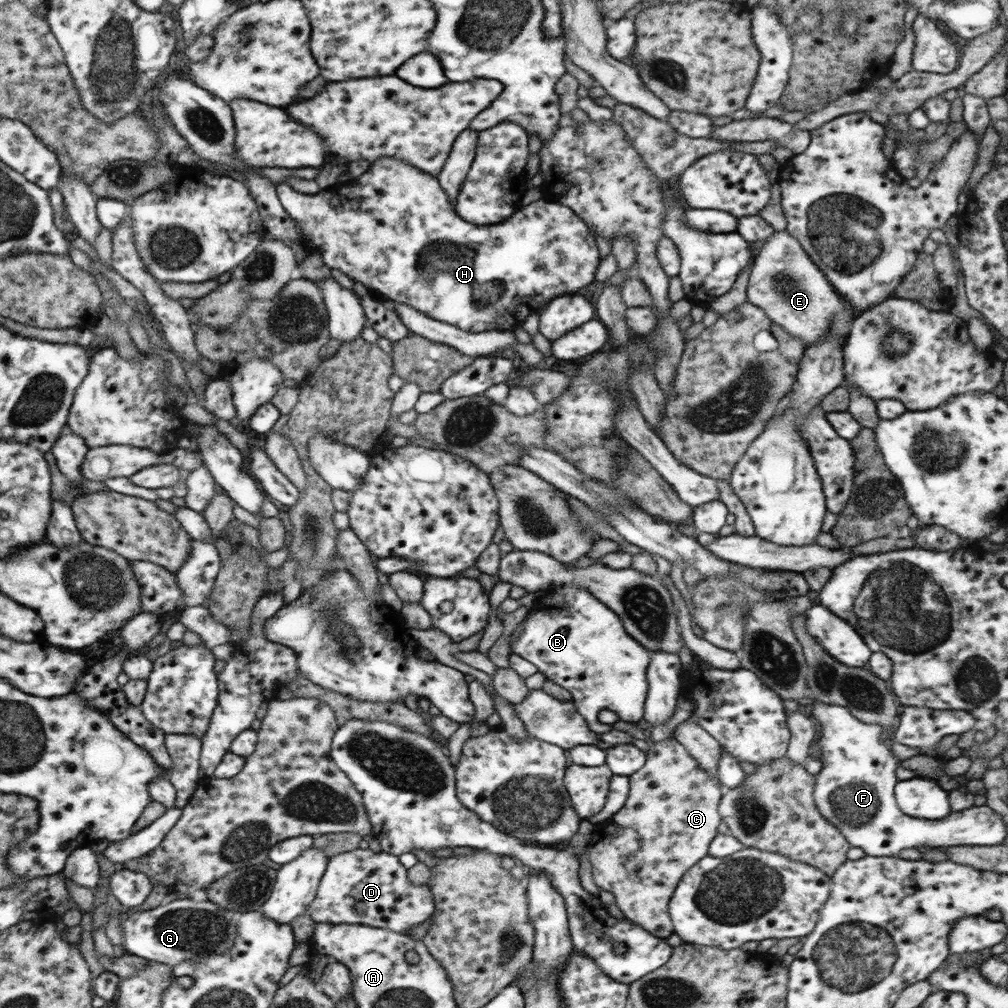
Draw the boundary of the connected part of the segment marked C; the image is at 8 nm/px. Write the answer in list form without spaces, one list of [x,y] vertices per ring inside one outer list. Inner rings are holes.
[[[674,736],[665,740],[655,742],[650,745],[650,750],[647,751],[647,757],[644,766],[629,776],[629,796],[626,803],[616,814],[613,814],[610,819],[606,820],[604,826],[604,835],[596,840],[596,843],[591,846],[587,845],[588,860],[592,867],[592,876],[594,884],[599,888],[608,890],[614,895],[615,904],[623,912],[624,916],[632,922],[632,924],[642,927],[646,932],[650,932],[656,938],[666,939],[674,933],[673,922],[669,913],[669,902],[674,894],[676,886],[680,882],[684,873],[694,864],[698,863],[705,856],[708,856],[709,844],[712,839],[719,833],[718,827],[723,822],[719,813],[719,804],[723,796],[721,793],[722,785],[716,777],[708,774],[705,768],[702,768],[696,760],[688,754],[688,751],[680,744]]]

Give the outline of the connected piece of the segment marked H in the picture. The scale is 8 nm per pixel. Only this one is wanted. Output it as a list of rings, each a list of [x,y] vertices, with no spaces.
[[[382,158],[374,161],[365,173],[347,184],[337,185],[331,190],[323,190],[316,195],[304,195],[292,189],[289,185],[281,183],[277,185],[277,196],[282,208],[292,220],[299,225],[298,234],[304,238],[304,248],[309,255],[320,254],[330,270],[337,268],[353,281],[365,284],[369,290],[381,292],[396,303],[406,304],[420,313],[450,324],[470,333],[486,331],[508,331],[514,330],[520,324],[524,324],[526,314],[539,314],[551,302],[552,299],[563,294],[577,294],[579,289],[586,288],[589,284],[596,282],[594,274],[599,264],[599,250],[595,237],[591,234],[588,224],[584,223],[570,208],[562,204],[550,204],[544,199],[532,202],[528,206],[517,209],[510,219],[502,224],[492,226],[476,226],[462,221],[452,208],[451,201],[446,196],[436,177],[416,169],[415,165],[397,158]]]

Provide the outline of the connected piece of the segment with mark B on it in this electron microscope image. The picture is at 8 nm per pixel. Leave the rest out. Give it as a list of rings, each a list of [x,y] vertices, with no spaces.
[[[563,584],[545,592],[545,596],[530,608],[527,619],[522,622],[521,635],[510,643],[512,653],[532,662],[548,681],[570,692],[571,702],[576,705],[577,712],[586,720],[592,732],[600,728],[597,717],[601,710],[616,713],[620,721],[640,724],[649,690],[647,671],[651,662],[650,652],[624,630],[621,618],[612,609],[585,588]]]

